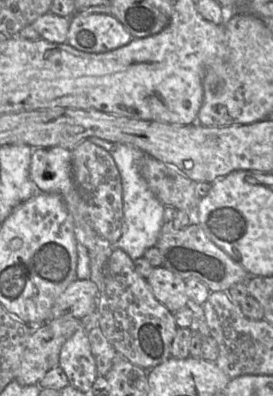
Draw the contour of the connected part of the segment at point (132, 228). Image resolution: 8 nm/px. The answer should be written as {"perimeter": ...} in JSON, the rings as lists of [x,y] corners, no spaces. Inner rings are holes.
{"perimeter":[[[90,137],[87,140],[111,154],[121,175],[125,222],[121,237],[116,244],[113,244],[114,249],[124,250],[132,260],[142,258],[145,251],[156,246],[158,242],[160,234],[165,227],[163,216],[166,207],[152,193],[140,173],[141,162],[147,154],[136,147],[110,142],[97,137]]]}

